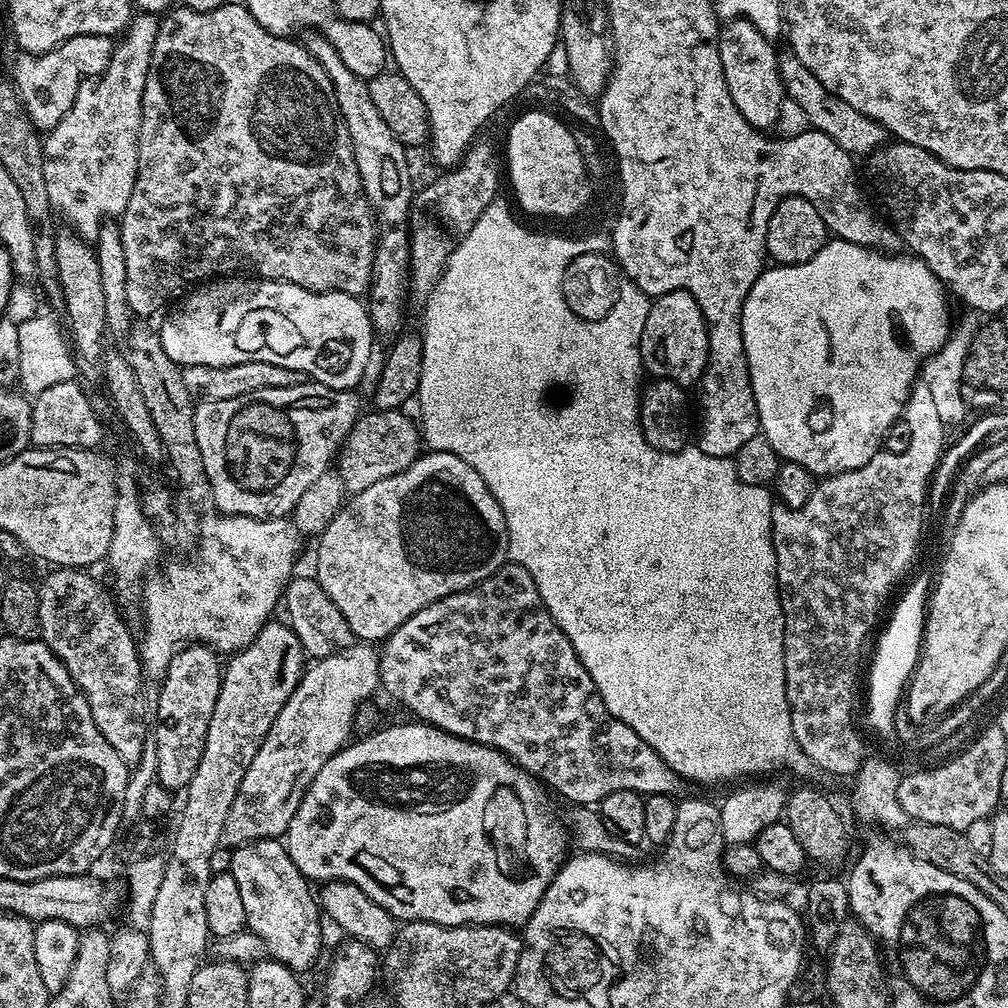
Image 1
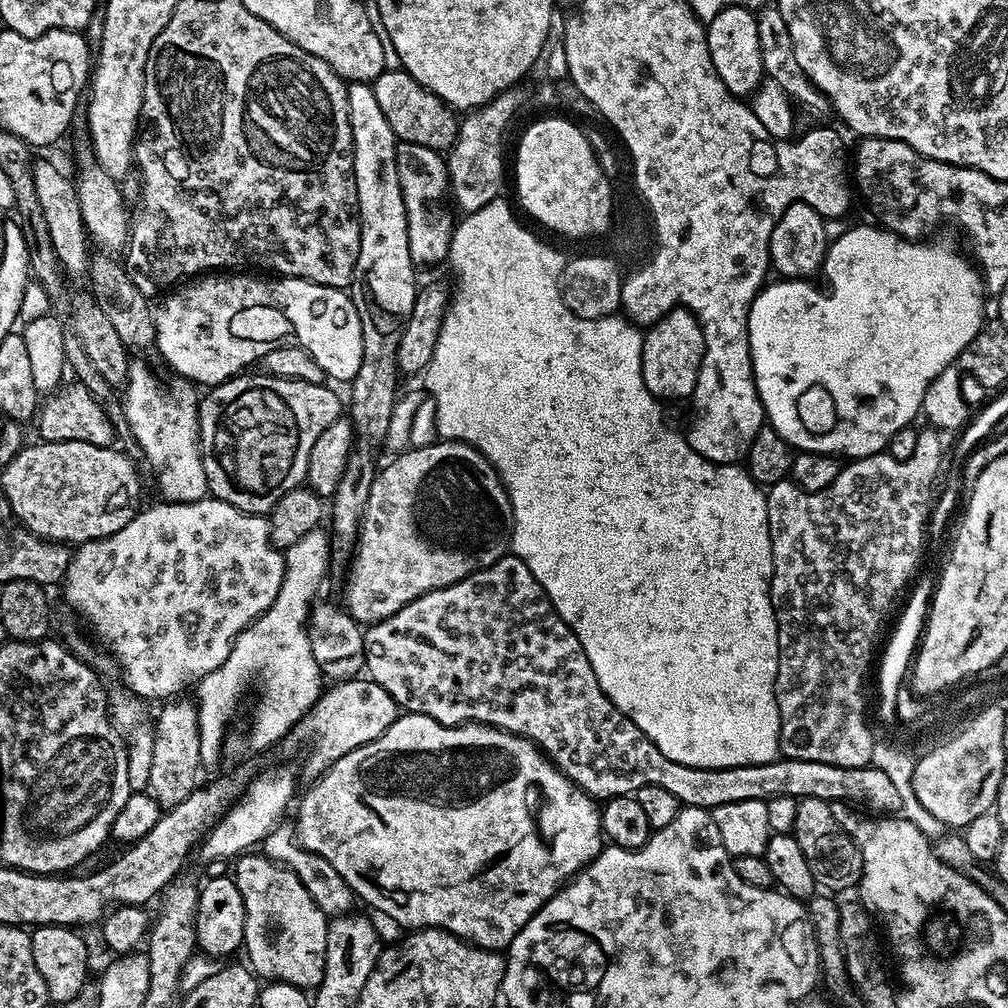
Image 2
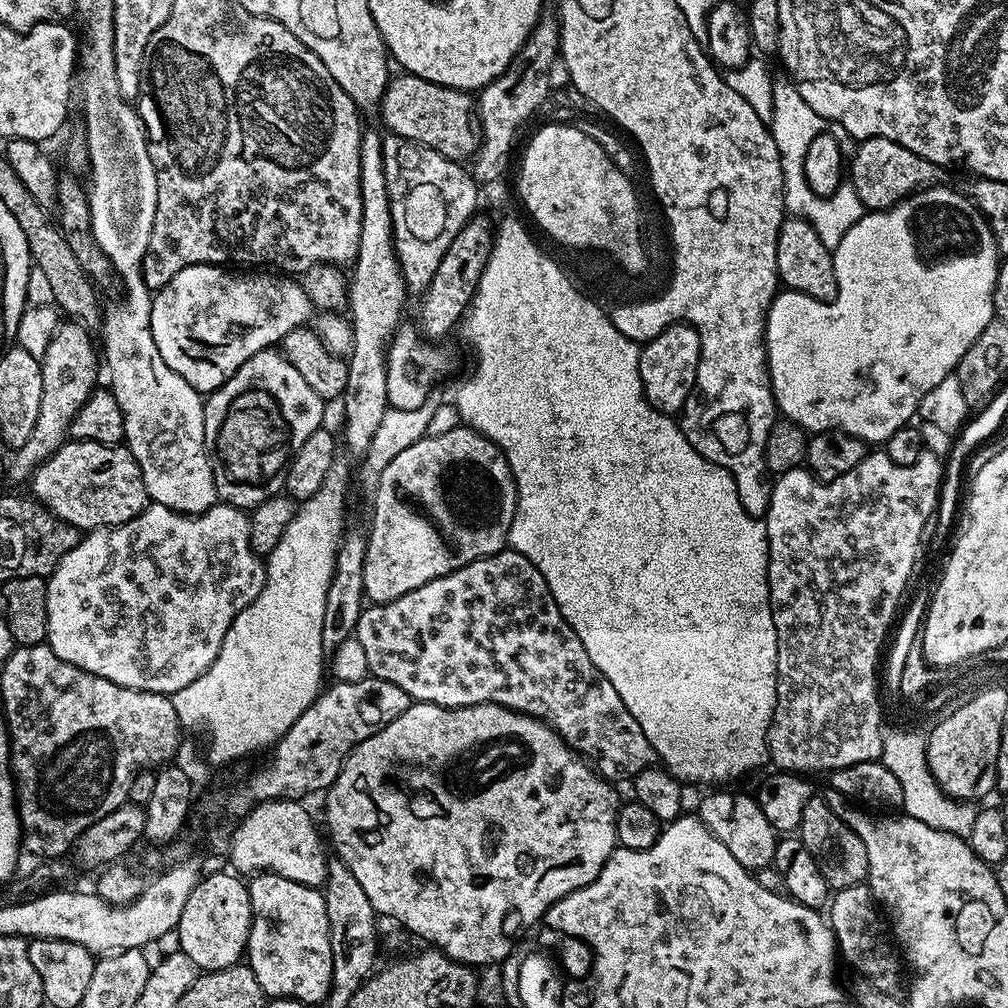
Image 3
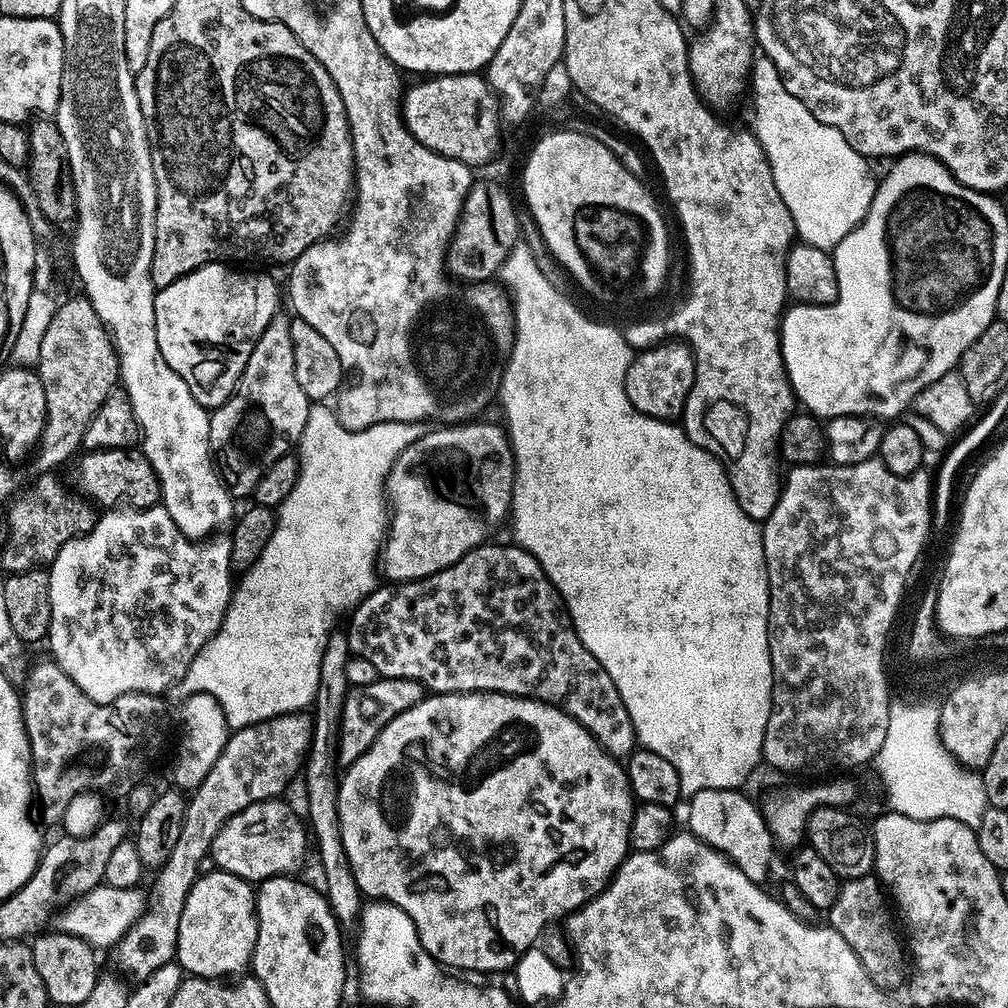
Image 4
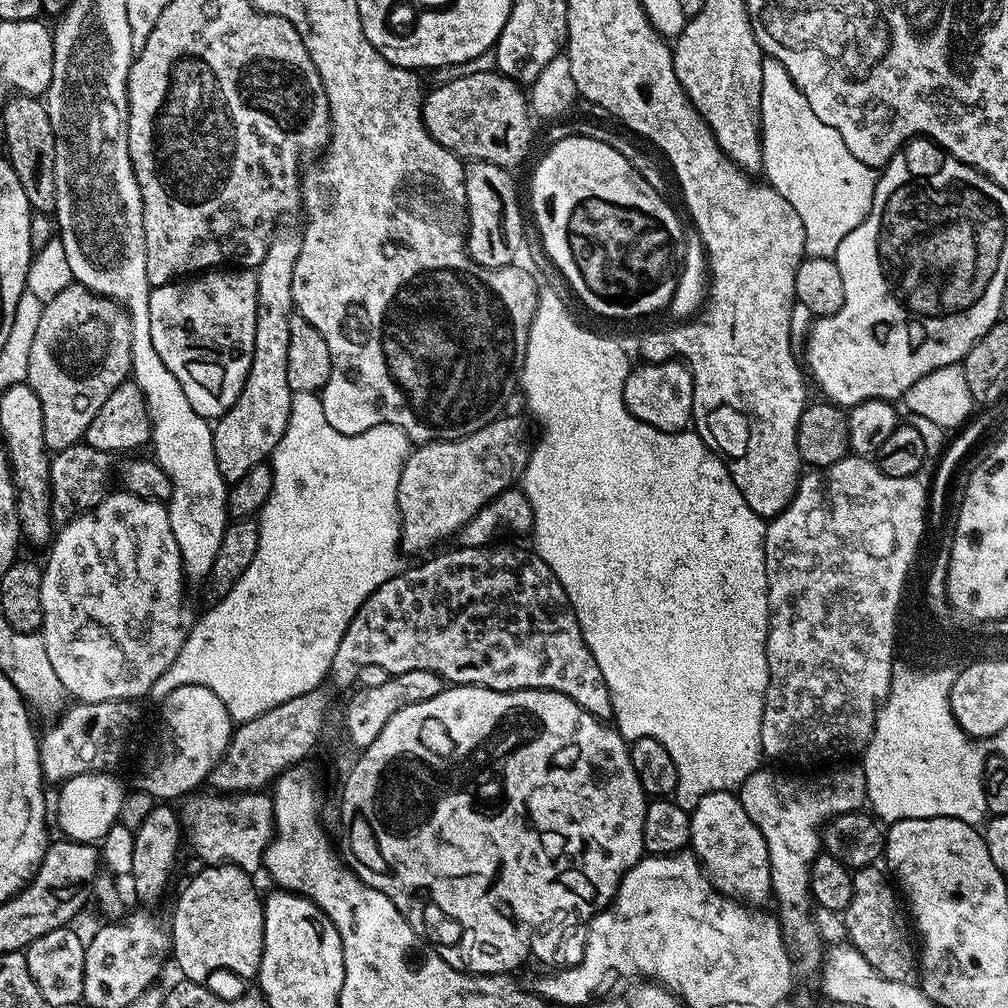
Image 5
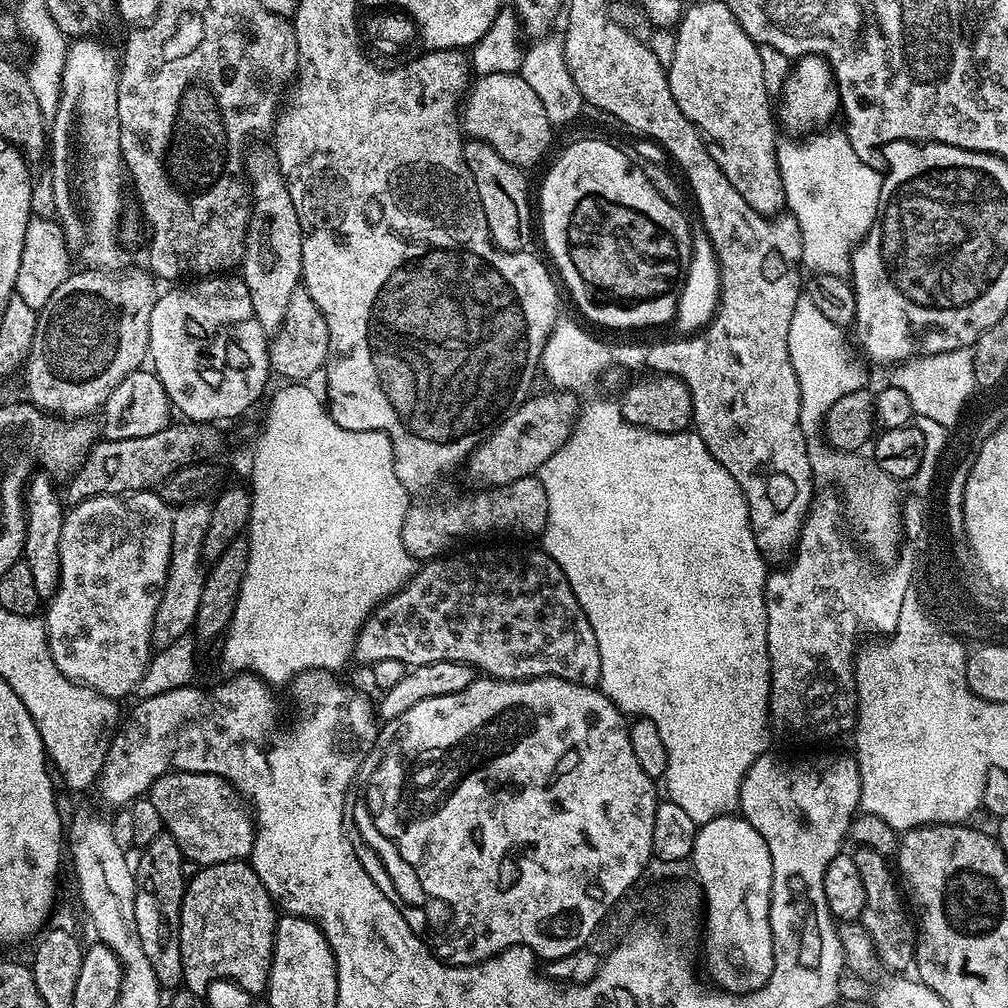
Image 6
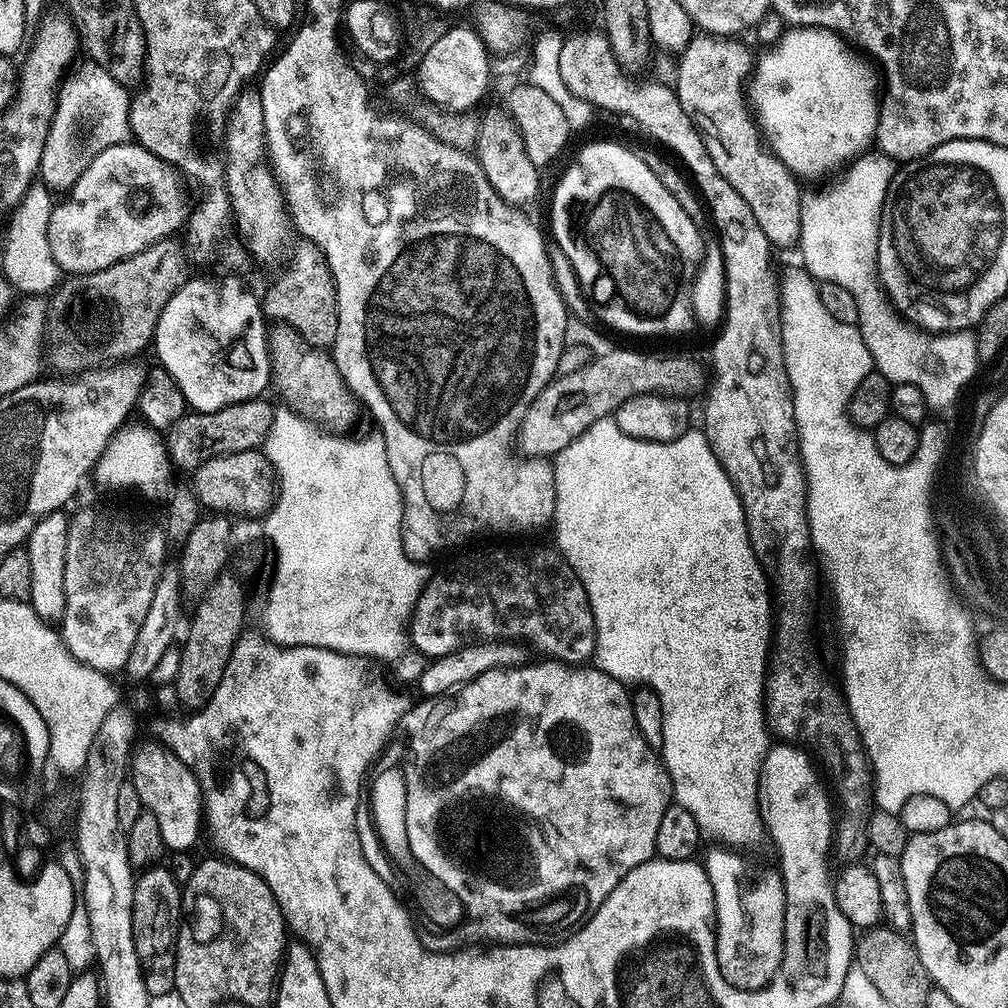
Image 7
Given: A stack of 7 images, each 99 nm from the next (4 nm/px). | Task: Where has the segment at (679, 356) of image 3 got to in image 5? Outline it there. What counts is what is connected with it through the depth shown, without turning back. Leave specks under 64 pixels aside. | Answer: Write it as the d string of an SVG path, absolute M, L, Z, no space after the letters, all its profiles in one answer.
M679 359L667 360L661 364L647 362L633 367L624 377L624 401L626 410L642 422L663 432L682 432L692 424L692 403L694 382L687 363Z

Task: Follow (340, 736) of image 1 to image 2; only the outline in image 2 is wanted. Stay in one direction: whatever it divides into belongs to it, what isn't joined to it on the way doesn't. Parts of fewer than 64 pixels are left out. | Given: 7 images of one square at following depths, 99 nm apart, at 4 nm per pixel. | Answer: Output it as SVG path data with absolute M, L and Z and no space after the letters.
M274 766L262 773L259 772L253 777L251 783L244 789L243 795L228 809L226 815L208 830L203 840L199 843L196 850L196 856L199 856L199 863L206 864L210 860L216 858L235 859L244 853L247 853L254 845L256 847L263 843L265 837L273 832L273 830L285 819L285 812L290 804L290 797L293 796L296 788L293 772L284 766Z

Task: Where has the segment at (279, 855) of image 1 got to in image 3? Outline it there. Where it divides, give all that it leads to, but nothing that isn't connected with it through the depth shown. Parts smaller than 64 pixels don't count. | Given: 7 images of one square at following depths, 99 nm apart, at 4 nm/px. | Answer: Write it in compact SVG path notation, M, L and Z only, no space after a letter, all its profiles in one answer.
M257 872L247 881L248 893L250 894L250 906L252 907L252 925L250 926L250 934L248 935L248 947L246 949L246 963L252 969L254 978L258 982L258 986L262 986L265 997L279 998L282 1000L297 1000L305 1006L312 1004L323 1005L328 999L328 991L332 985L332 951L330 950L330 926L326 918L326 902L321 889L308 888L305 884L294 882L290 878L282 878L273 872Z

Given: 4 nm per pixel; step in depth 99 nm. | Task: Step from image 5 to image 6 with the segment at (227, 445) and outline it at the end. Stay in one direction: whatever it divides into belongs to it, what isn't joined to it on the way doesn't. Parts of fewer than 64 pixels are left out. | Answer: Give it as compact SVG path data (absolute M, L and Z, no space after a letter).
M253 147L251 151L244 157L244 170L246 173L247 183L250 185L250 211L248 213L248 233L244 239L244 259L242 261L242 279L246 290L250 290L250 303L254 306L254 314L258 318L258 322L262 326L265 336L272 338L276 333L280 331L282 325L284 325L284 319L286 318L286 310L290 306L290 294L294 294L294 290L301 287L302 284L302 226L298 222L298 210L294 210L294 202L290 198L290 190L288 189L288 181L285 180L284 175L280 172L280 164L276 161L275 153L272 153L262 148Z

